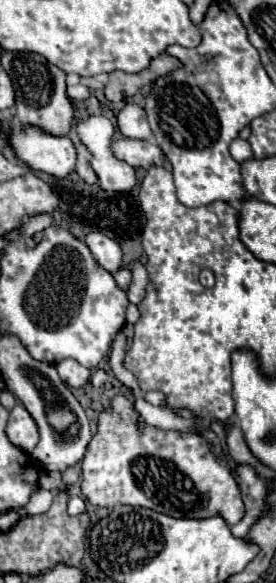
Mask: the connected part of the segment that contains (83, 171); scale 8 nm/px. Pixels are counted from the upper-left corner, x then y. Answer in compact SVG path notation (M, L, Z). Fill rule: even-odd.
M80 142L80 144L76 144L76 152L78 152L78 158L76 158L76 172L78 172L78 176L80 176L86 184L94 184L94 182L96 182L96 174L94 174L94 170L90 168L92 156L90 156L88 148Z

